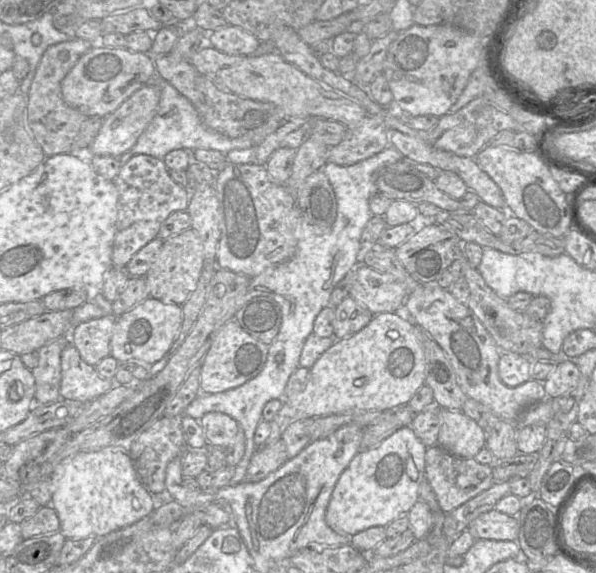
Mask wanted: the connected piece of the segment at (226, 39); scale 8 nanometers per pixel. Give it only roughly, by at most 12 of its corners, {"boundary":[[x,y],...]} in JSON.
{"boundary":[[226,25],[210,34],[212,47],[228,55],[253,55],[260,41]]}

